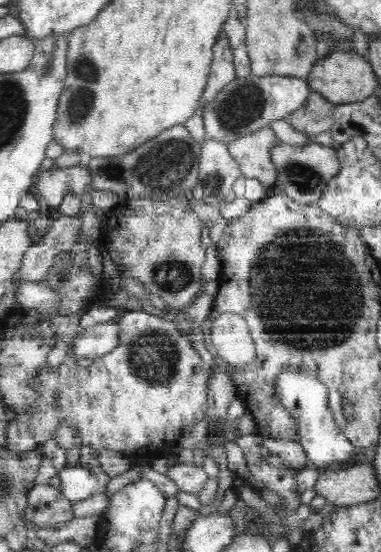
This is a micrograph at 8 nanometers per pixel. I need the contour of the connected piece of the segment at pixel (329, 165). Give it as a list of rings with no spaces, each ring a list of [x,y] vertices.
[[[282,142],[273,148],[271,158],[277,170],[274,185],[283,190],[292,200],[302,204],[316,203],[325,192],[326,185],[338,174],[341,167],[337,150],[321,143],[292,146]]]

